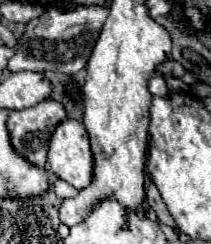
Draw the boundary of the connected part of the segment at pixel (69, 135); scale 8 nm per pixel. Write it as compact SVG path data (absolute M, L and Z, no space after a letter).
M67 119L57 125L49 141L49 167L69 185L83 189L93 179L93 151L83 123Z

